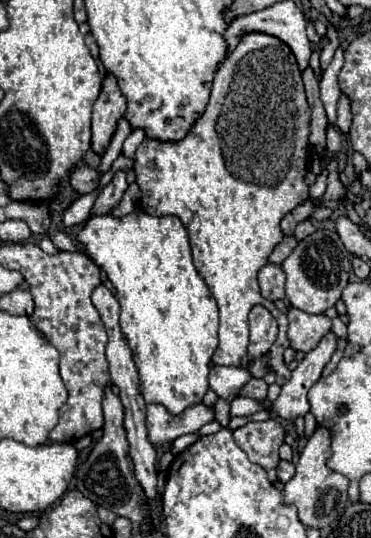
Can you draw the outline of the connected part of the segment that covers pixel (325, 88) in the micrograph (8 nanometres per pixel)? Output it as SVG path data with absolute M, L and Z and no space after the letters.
M338 47L332 63L322 73L322 81L320 81L320 99L322 99L324 109L328 113L328 123L330 125L336 123L336 103L338 103L338 97L342 93L340 87L338 87L338 73L340 73L342 65L344 65L344 49Z

